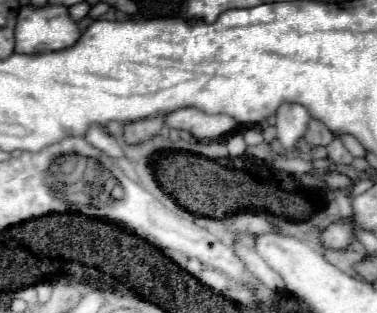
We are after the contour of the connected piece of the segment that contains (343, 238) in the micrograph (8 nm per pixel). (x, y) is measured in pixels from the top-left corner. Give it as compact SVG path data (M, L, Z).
M340 219L338 223L328 225L328 227L322 231L320 239L322 239L322 243L324 243L326 247L330 247L330 249L346 247L346 245L354 239L354 235L352 235L352 225L350 225L348 221Z

